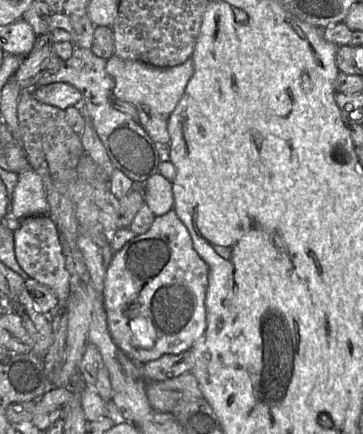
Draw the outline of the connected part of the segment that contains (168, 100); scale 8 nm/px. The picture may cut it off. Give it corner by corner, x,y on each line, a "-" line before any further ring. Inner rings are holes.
117,55
106,61
105,69
115,82
113,94
136,107
138,122
154,143
169,144
168,119
194,73
191,57
184,63
170,68
158,68
140,61
125,60

